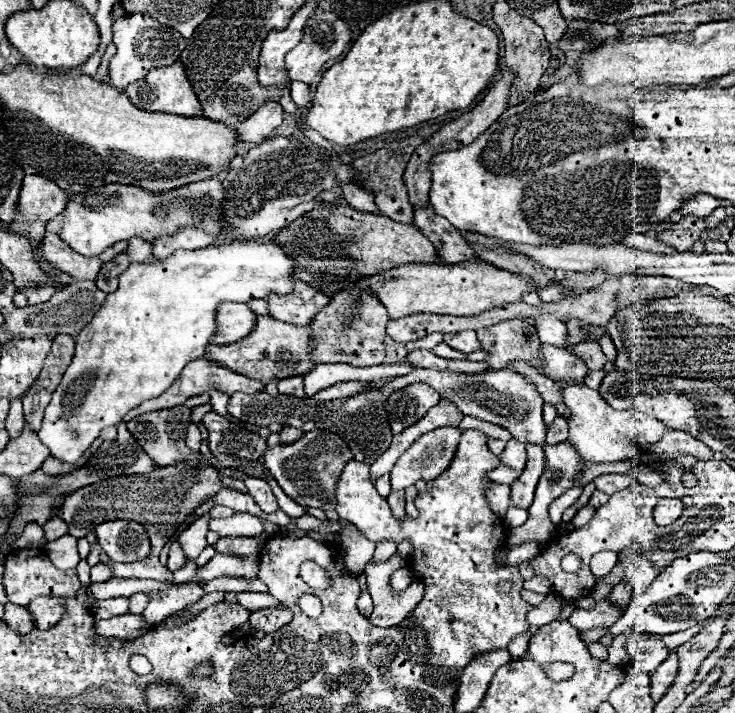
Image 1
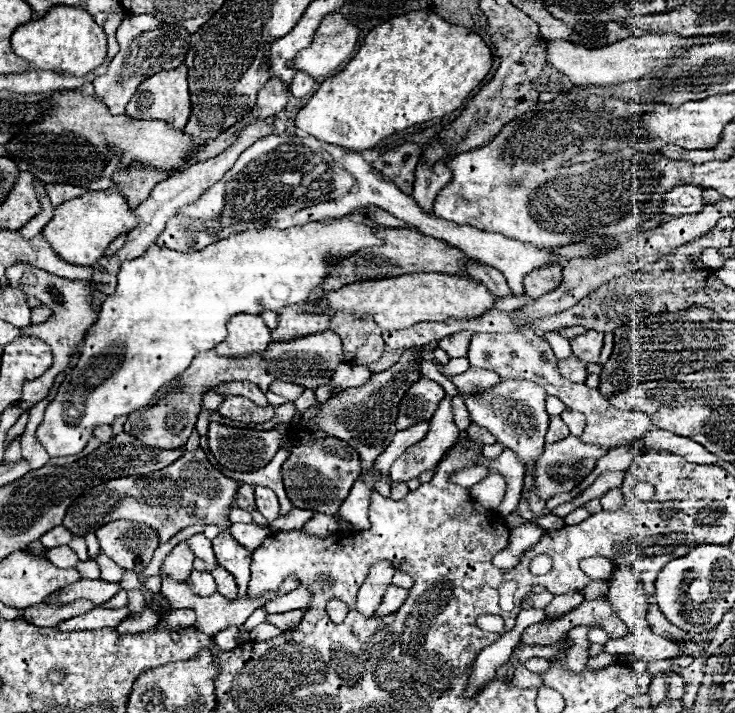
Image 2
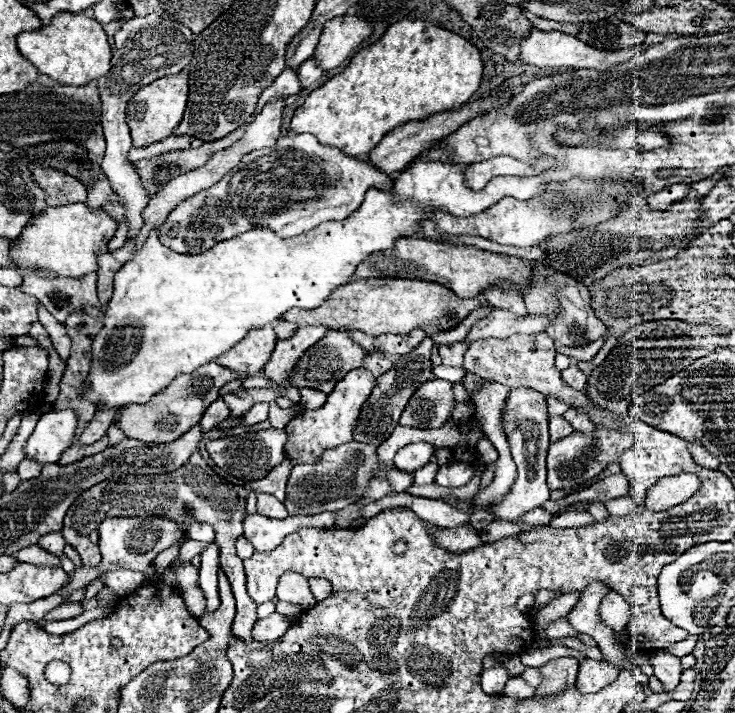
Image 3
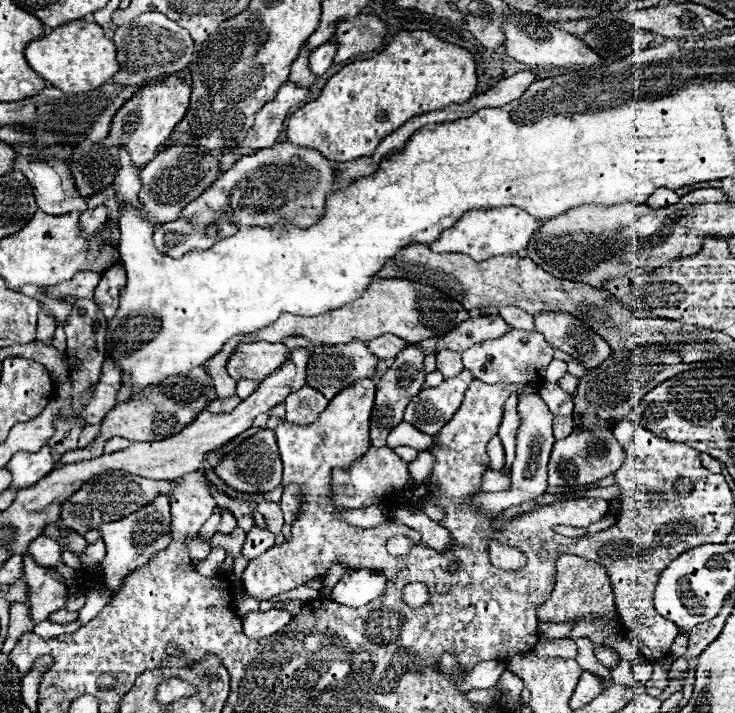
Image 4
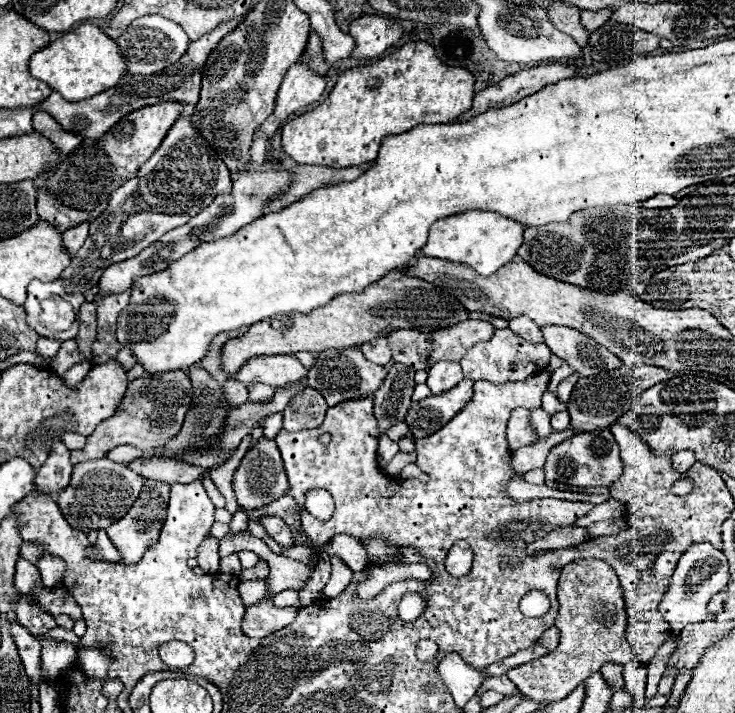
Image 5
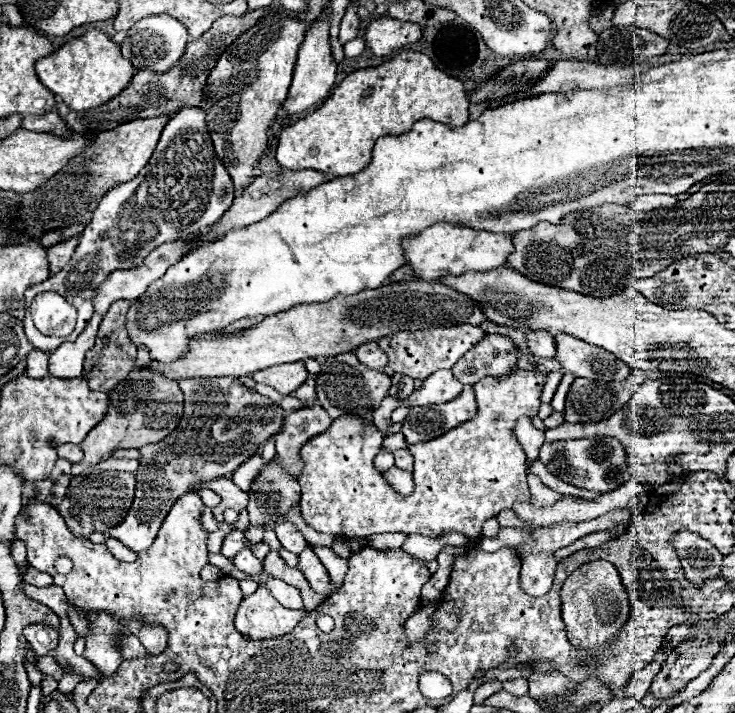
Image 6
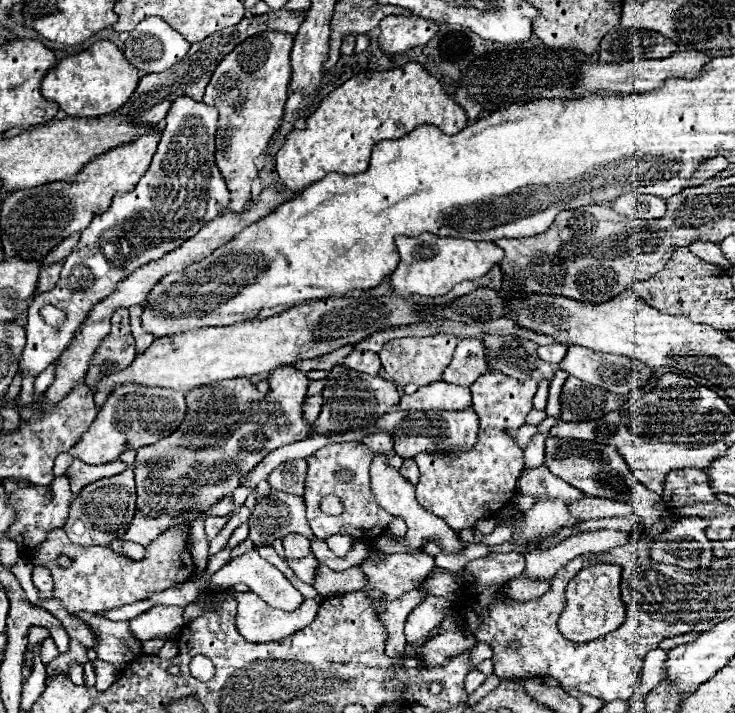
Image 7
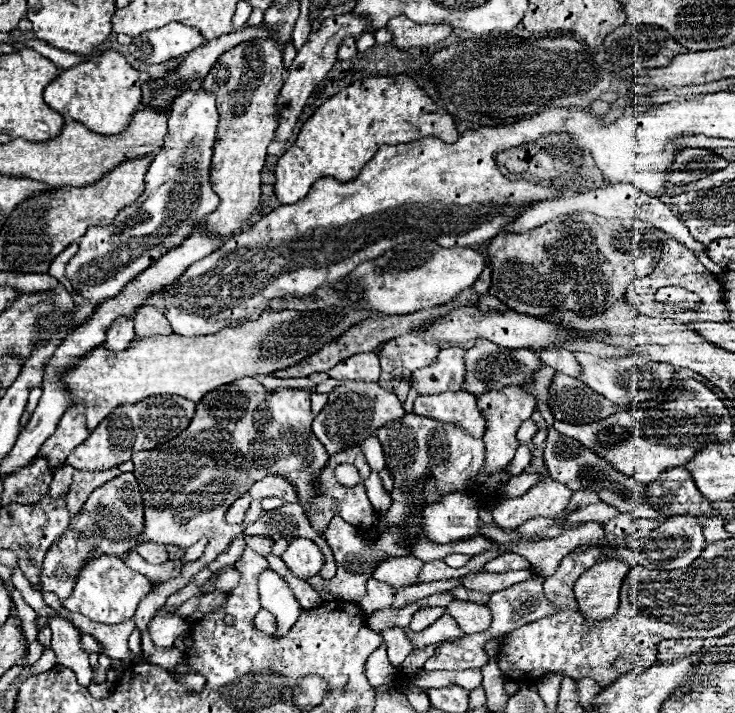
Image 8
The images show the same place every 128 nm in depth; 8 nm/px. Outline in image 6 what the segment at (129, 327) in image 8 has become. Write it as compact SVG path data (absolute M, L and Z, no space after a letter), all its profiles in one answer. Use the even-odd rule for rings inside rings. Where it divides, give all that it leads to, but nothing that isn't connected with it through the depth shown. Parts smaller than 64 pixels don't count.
M116 300L110 306L108 314L100 322L100 330L98 330L98 336L96 336L96 344L86 354L82 378L90 384L92 390L102 390L102 392L112 390L118 382L122 382L126 378L126 374L130 374L136 368L134 366L134 362L136 362L136 346L132 344L132 340L128 338L126 328L124 328L124 316L126 316L128 306L130 306L128 300Z

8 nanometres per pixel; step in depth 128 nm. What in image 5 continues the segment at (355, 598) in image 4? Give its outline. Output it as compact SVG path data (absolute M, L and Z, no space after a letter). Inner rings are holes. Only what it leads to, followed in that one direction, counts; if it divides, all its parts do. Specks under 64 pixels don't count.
M378 564L378 566L370 566L368 574L364 580L360 580L354 588L354 594L358 596L360 602L366 602L374 596L380 594L380 590L384 590L388 584L396 582L396 580L404 580L404 578L420 578L420 580L428 580L430 578L430 568L426 564Z

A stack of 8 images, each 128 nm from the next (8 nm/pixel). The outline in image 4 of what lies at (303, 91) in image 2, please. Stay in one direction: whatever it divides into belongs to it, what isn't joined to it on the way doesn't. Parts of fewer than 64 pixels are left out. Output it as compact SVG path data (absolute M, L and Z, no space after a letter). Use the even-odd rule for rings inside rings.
M326 42L326 44L318 46L316 50L312 50L312 54L310 54L310 64L308 64L310 72L312 72L316 78L322 76L322 74L332 66L334 54L336 54L334 42Z

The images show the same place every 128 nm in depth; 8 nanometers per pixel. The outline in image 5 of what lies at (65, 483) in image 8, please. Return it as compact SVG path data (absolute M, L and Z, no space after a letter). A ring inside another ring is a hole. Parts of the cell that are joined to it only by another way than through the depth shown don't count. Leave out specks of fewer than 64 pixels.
M66 432L66 434L62 436L62 442L68 446L68 450L80 450L80 448L84 448L86 436L82 436L82 434L72 434L72 432Z

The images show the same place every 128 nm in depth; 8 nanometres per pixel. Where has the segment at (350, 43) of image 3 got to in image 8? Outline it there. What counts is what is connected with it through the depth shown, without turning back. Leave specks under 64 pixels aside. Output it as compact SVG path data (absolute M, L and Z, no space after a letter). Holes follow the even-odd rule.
M392 18L392 22L388 22L386 28L392 34L392 46L400 50L438 44L452 32L452 26L448 24L416 26L416 22L412 22L410 18Z

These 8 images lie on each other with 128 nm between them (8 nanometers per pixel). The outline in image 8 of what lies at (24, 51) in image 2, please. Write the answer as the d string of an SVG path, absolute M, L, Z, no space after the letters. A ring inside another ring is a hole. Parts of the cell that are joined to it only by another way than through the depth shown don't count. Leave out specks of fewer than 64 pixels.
M106 50L88 62L64 70L44 90L44 102L66 120L76 120L96 134L120 134L140 104L140 76L116 50Z

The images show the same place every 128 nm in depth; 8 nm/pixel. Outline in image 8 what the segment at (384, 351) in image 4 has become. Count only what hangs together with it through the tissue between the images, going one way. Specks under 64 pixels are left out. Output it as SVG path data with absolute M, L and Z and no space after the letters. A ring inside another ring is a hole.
M360 352L344 362L336 364L330 372L330 378L338 380L362 380L362 382L376 382L380 378L380 364L374 352Z

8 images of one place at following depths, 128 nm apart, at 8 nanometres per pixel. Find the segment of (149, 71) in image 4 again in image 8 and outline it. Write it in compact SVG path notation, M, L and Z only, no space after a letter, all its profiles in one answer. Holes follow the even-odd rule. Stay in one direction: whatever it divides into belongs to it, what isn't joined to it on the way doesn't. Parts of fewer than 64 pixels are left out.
M170 22L168 26L138 34L128 46L128 50L136 62L160 64L184 56L202 44L204 38L198 30L194 30L192 26L184 26L180 22Z

